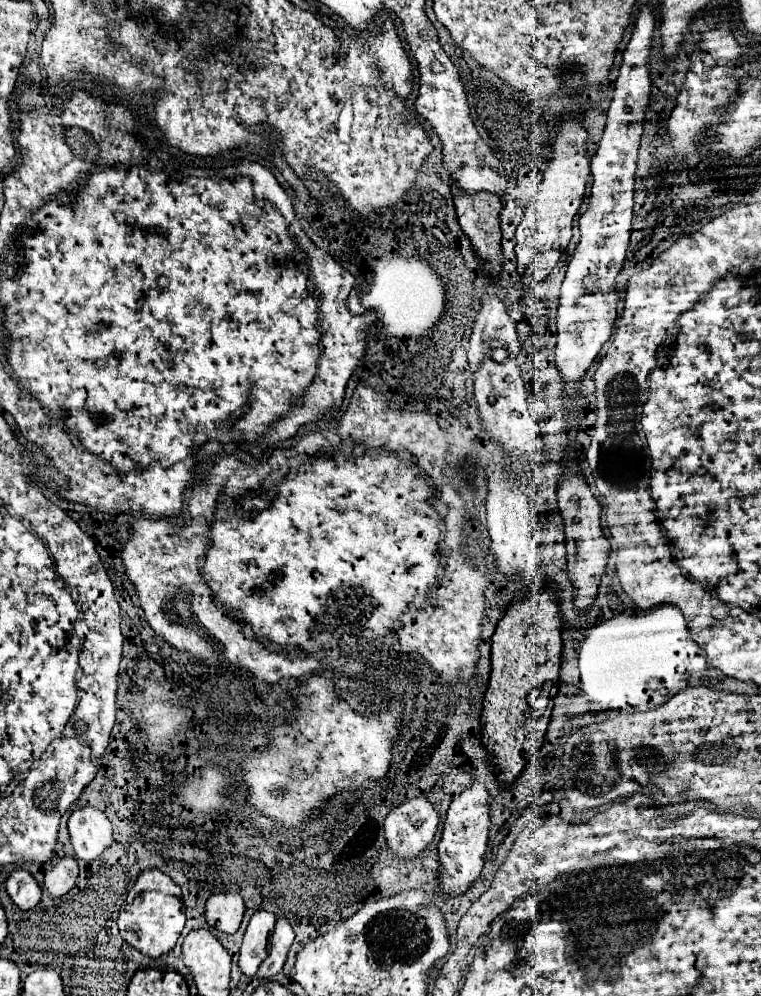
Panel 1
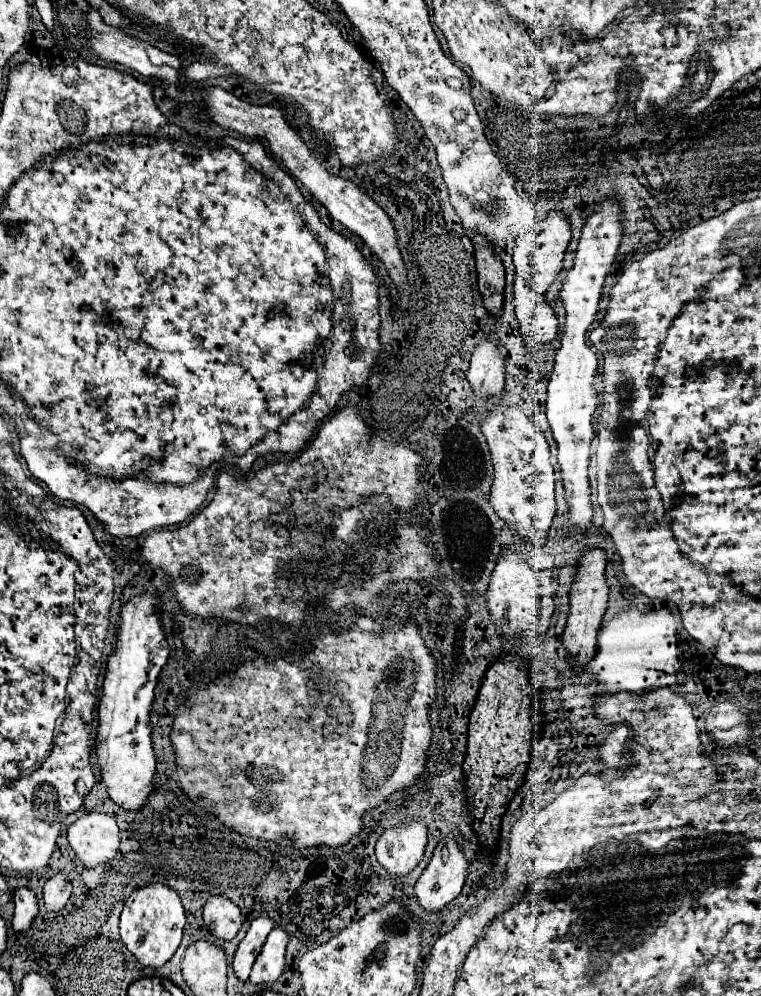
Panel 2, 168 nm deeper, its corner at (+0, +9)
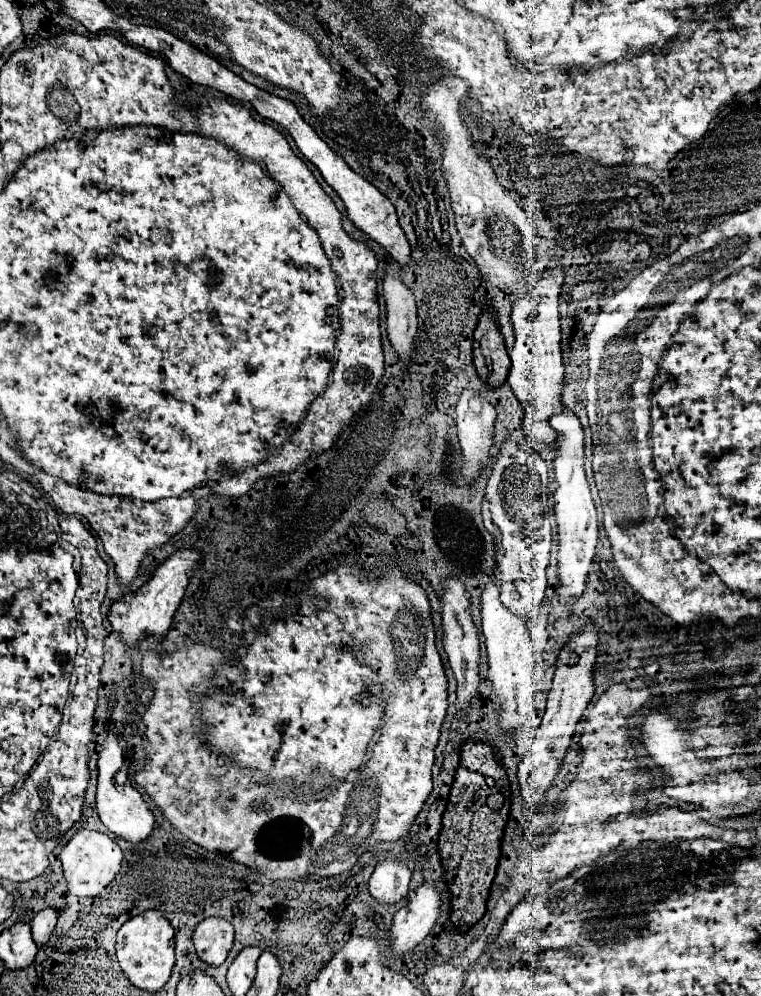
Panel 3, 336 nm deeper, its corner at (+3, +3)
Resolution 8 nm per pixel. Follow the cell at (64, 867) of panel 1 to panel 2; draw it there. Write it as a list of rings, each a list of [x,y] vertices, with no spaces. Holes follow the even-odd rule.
[[[62,871],[50,877],[44,885],[44,905],[48,911],[60,911],[72,893],[72,883]]]

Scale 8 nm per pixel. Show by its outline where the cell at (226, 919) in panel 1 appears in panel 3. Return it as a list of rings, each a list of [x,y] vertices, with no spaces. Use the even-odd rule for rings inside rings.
[[[217,917],[203,919],[193,933],[193,947],[203,963],[219,967],[233,947],[233,925]]]

